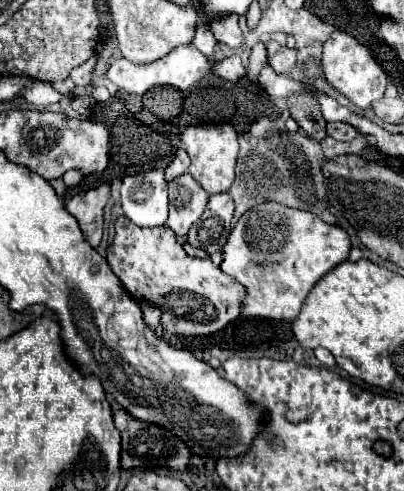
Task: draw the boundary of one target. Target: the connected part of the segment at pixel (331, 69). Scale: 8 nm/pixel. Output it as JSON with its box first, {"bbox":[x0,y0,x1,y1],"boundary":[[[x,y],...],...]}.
{"bbox":[322,30,388,110],"boundary":[[[334,30],[330,34],[330,38],[324,42],[324,52],[322,52],[322,70],[324,70],[324,78],[326,82],[344,98],[348,98],[354,106],[358,106],[360,110],[370,110],[372,102],[382,100],[388,78],[384,74],[384,70],[378,66],[378,62],[372,58],[372,54],[368,52],[366,46],[362,46],[354,36],[342,32],[342,30]]]}

